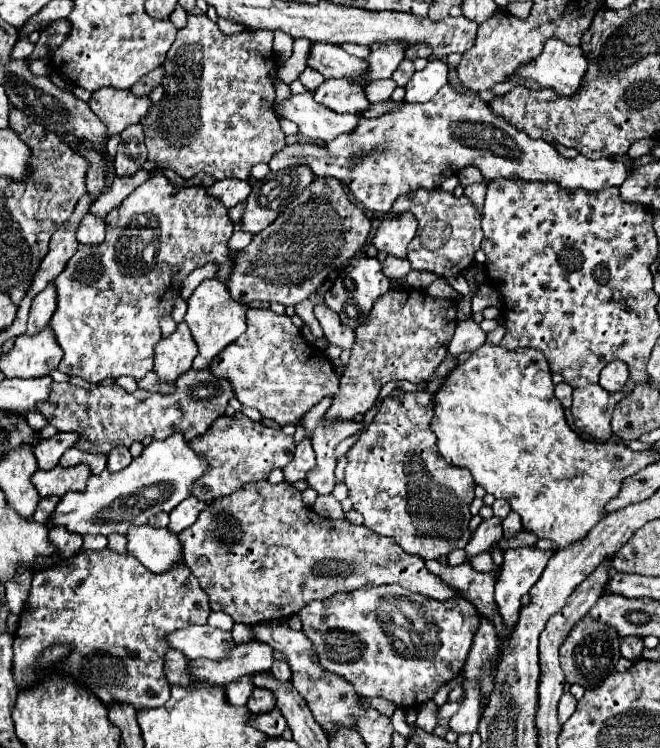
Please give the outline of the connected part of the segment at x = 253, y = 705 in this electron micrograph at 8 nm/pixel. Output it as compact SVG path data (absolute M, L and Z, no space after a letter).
M253 688L253 694L247 702L247 708L253 712L253 714L263 714L263 712L269 712L275 708L275 698L273 698L273 692L271 690L265 690L265 688Z

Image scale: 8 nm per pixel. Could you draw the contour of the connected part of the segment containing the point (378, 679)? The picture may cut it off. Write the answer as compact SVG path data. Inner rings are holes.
M379 586L369 590L355 590L353 594L335 594L321 602L309 602L297 616L303 622L303 634L311 640L313 652L323 670L345 678L363 698L385 698L399 708L423 704L435 696L441 684L457 678L463 670L465 658L473 644L473 634L481 624L481 614L465 598L451 598L447 602L431 600L421 594L411 594L401 586Z

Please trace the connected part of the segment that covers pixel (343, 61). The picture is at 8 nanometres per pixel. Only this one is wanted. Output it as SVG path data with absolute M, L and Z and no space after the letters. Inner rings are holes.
M317 42L311 46L307 66L321 72L325 78L361 78L361 82L365 82L365 70L369 68L365 66L365 60L355 58L343 48L325 42Z

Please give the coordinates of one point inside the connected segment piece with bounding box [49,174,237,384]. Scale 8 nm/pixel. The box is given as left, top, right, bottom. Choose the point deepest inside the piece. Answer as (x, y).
(110, 297)

